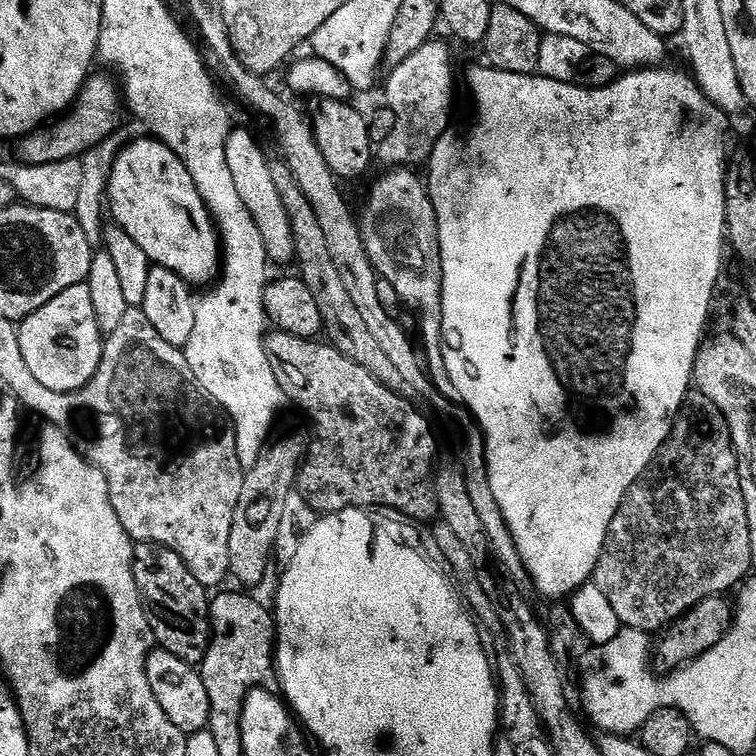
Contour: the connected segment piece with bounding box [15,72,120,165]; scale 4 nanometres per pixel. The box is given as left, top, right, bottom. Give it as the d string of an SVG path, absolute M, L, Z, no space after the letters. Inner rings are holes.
M91 73L84 81L71 110L52 123L41 125L32 133L28 133L17 144L15 159L19 163L30 165L46 165L50 162L77 159L85 152L96 148L102 141L109 139L114 133L120 107L120 88L111 73Z

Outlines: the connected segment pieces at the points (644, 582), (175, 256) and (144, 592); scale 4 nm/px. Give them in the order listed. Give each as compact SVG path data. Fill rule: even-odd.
M690 390L686 394L679 412L676 413L676 419L672 421L672 433L668 436L667 442L661 446L660 452L652 460L648 471L640 473L638 482L634 482L630 486L622 506L618 506L618 514L614 514L614 522L610 522L604 549L598 558L594 582L598 586L598 590L602 590L602 594L606 594L610 606L614 606L614 614L618 614L620 623L625 629L633 628L639 632L656 634L667 629L668 625L673 624L678 618L685 616L694 606L698 606L698 602L711 596L731 593L731 588L733 587L733 591L751 573L748 571L752 568L752 552L754 552L754 545L750 542L750 522L746 514L746 498L742 494L740 467L732 445L732 435L728 429L728 423L721 414L720 408L714 406L714 402L710 402L710 398L706 398L706 394L702 394L698 390Z
M143 138L119 149L112 164L112 173L108 175L107 203L112 204L112 216L117 225L124 229L142 250L146 250L149 261L155 267L165 268L187 280L189 285L208 286L217 279L222 268L222 245L220 237L214 231L214 221L204 204L204 199L194 186L194 178L186 166L160 140Z
M140 542L132 554L132 573L140 591L140 599L148 614L155 643L161 649L193 666L204 661L212 635L212 618L208 614L210 592L190 574L186 562L176 552L159 544Z

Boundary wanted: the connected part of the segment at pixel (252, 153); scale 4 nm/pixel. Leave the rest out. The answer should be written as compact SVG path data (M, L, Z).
M236 127L229 131L226 138L226 166L230 166L230 174L234 178L238 196L246 210L254 218L266 246L268 259L271 263L289 264L295 259L294 242L291 222L288 212L282 204L274 179L271 174L271 163L266 162L266 156L258 146L255 138L246 130Z

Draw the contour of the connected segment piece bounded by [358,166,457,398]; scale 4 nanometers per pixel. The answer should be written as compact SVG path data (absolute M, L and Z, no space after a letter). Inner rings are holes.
M396 166L385 176L380 176L372 184L368 192L368 201L364 204L364 213L358 216L360 233L366 246L366 254L374 266L379 279L390 282L396 291L396 299L410 311L416 312L420 319L420 340L424 343L424 352L428 355L426 372L444 397L452 398L457 395L456 384L450 382L448 361L446 359L446 337L442 334L442 254L440 253L440 231L438 218L428 193L428 185L423 179L415 176L413 169L408 166Z

